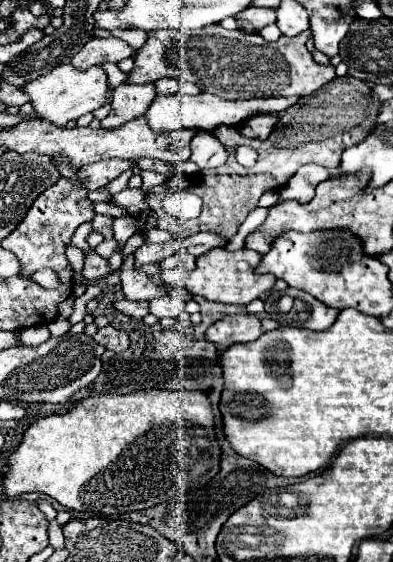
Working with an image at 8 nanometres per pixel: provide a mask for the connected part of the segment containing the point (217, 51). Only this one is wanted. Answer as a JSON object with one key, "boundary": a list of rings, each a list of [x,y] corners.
{"boundary":[[[215,24],[213,34],[193,34],[193,32],[151,32],[143,48],[137,50],[135,68],[129,72],[129,84],[147,84],[159,78],[171,76],[177,80],[187,80],[199,86],[201,92],[209,92],[227,100],[235,98],[263,98],[263,96],[309,96],[323,84],[335,78],[335,66],[317,64],[311,52],[305,48],[311,32],[303,32],[297,38],[281,36],[277,42],[267,42],[259,34],[245,34],[241,30],[225,30]]]}

